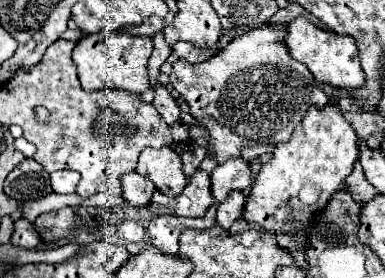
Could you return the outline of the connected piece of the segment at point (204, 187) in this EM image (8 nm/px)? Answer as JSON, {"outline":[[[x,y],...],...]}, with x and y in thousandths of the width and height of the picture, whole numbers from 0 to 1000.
{"outline":[[[514,608],[488,644],[483,680],[457,709],[436,709],[436,701],[421,701],[416,687],[400,687],[390,730],[379,737],[379,759],[390,759],[395,773],[525,781],[551,730],[556,730],[556,709],[545,694],[540,622]]]}

